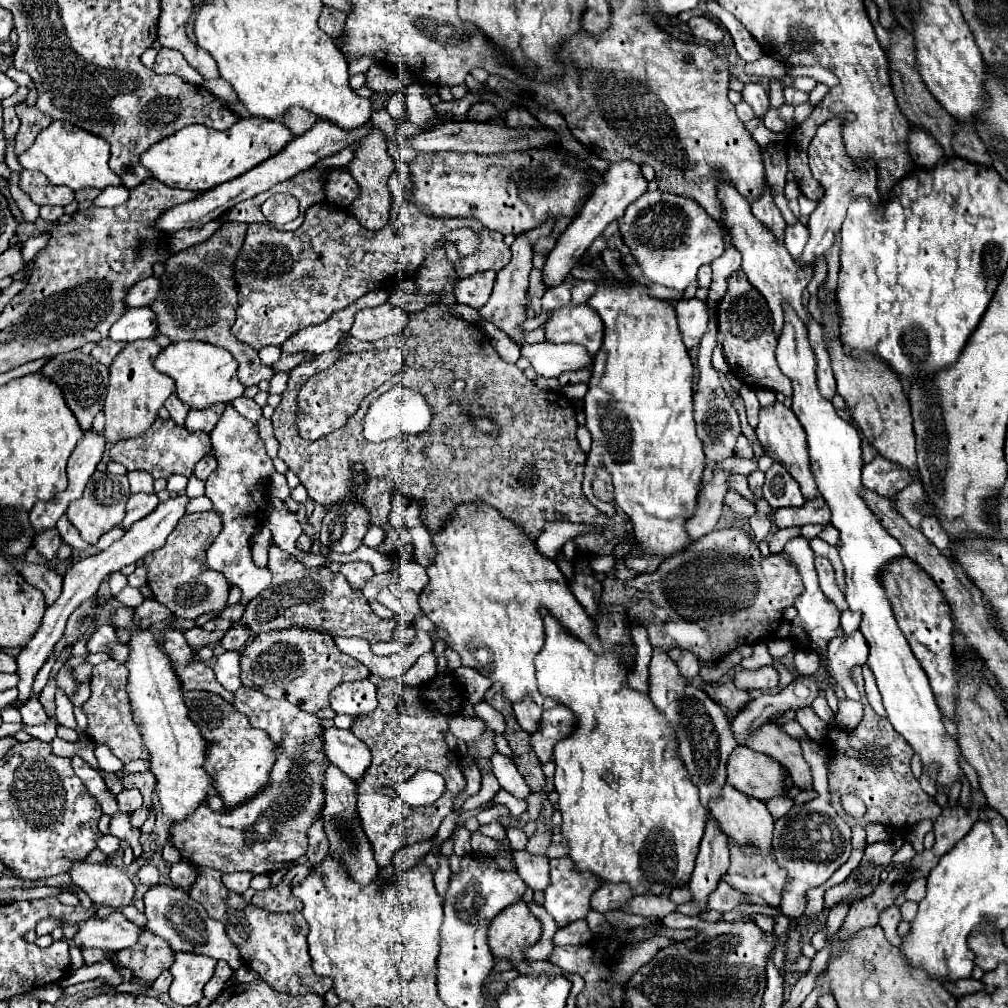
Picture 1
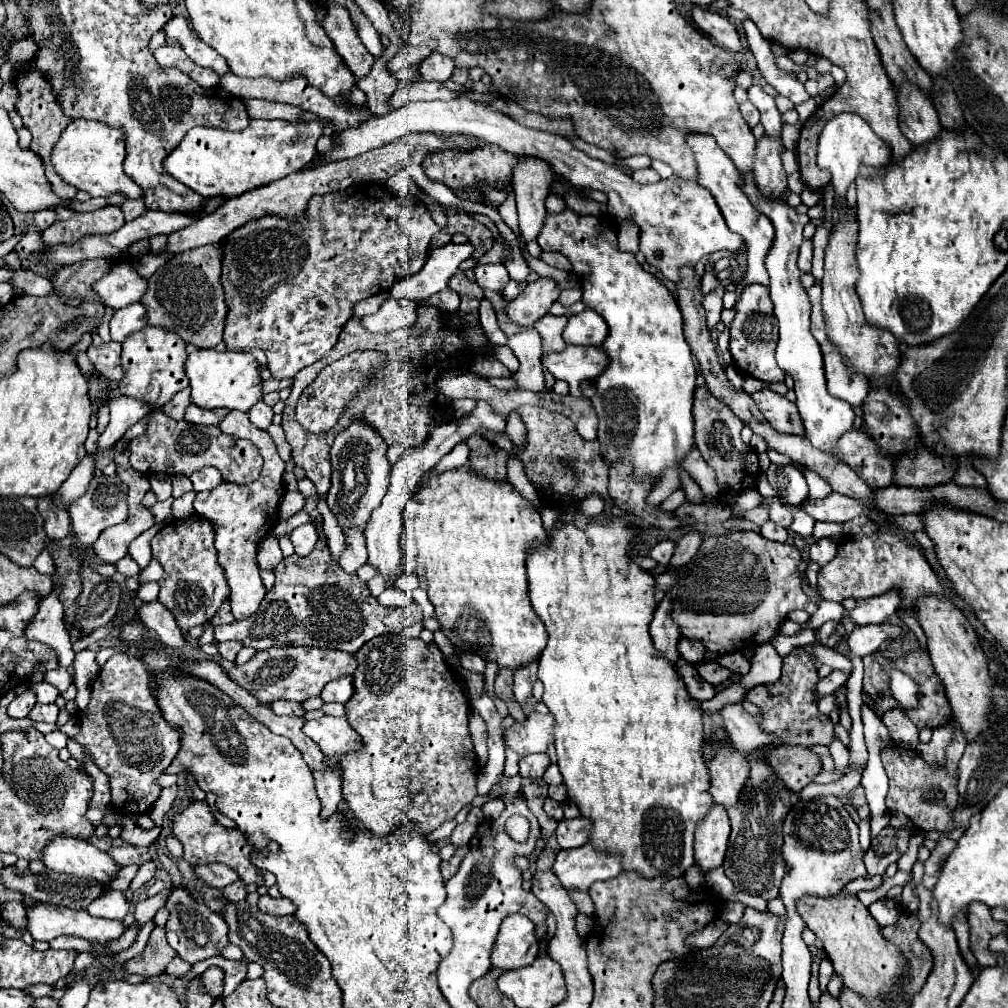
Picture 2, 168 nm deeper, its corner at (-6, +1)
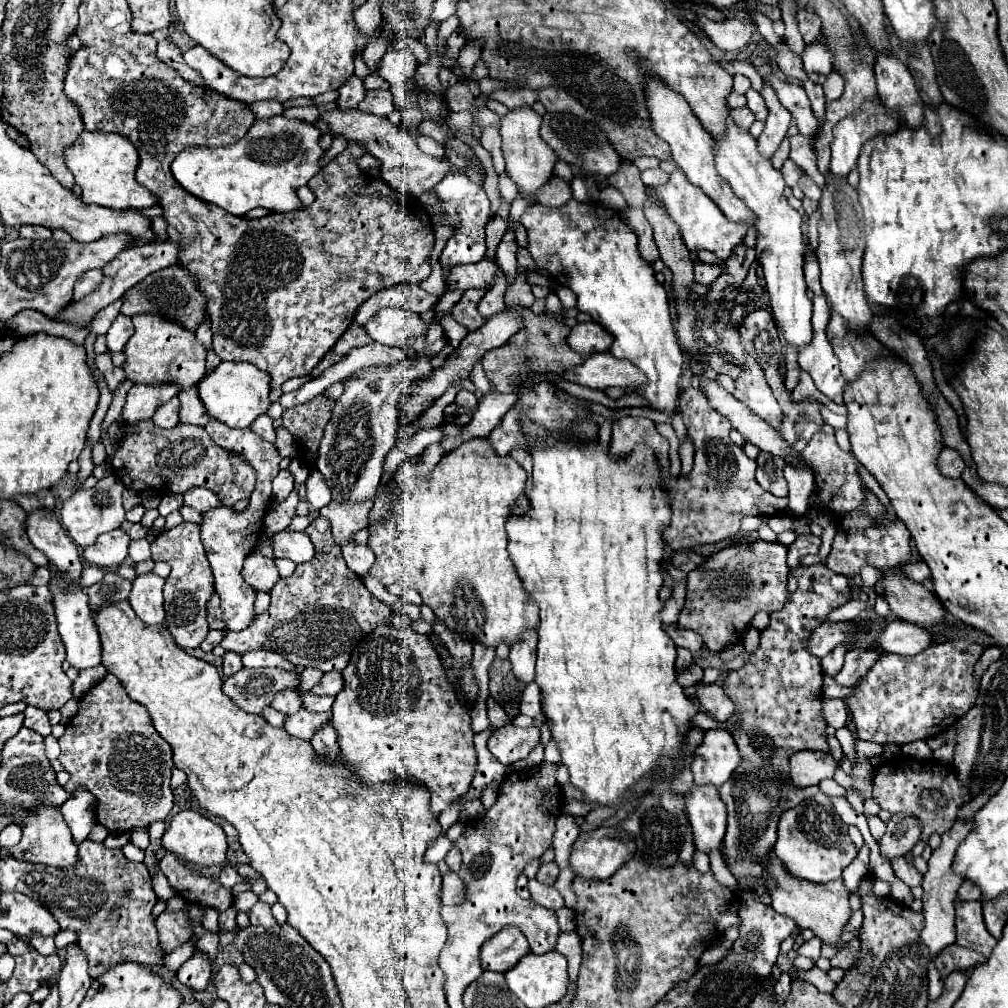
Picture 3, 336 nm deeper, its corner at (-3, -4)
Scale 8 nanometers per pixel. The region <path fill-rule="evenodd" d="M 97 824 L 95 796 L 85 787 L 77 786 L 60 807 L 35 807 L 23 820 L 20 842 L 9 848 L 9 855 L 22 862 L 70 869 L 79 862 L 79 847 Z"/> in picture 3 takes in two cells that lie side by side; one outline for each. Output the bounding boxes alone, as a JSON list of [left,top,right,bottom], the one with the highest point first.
[[59,786,97,845],[9,807,79,869]]

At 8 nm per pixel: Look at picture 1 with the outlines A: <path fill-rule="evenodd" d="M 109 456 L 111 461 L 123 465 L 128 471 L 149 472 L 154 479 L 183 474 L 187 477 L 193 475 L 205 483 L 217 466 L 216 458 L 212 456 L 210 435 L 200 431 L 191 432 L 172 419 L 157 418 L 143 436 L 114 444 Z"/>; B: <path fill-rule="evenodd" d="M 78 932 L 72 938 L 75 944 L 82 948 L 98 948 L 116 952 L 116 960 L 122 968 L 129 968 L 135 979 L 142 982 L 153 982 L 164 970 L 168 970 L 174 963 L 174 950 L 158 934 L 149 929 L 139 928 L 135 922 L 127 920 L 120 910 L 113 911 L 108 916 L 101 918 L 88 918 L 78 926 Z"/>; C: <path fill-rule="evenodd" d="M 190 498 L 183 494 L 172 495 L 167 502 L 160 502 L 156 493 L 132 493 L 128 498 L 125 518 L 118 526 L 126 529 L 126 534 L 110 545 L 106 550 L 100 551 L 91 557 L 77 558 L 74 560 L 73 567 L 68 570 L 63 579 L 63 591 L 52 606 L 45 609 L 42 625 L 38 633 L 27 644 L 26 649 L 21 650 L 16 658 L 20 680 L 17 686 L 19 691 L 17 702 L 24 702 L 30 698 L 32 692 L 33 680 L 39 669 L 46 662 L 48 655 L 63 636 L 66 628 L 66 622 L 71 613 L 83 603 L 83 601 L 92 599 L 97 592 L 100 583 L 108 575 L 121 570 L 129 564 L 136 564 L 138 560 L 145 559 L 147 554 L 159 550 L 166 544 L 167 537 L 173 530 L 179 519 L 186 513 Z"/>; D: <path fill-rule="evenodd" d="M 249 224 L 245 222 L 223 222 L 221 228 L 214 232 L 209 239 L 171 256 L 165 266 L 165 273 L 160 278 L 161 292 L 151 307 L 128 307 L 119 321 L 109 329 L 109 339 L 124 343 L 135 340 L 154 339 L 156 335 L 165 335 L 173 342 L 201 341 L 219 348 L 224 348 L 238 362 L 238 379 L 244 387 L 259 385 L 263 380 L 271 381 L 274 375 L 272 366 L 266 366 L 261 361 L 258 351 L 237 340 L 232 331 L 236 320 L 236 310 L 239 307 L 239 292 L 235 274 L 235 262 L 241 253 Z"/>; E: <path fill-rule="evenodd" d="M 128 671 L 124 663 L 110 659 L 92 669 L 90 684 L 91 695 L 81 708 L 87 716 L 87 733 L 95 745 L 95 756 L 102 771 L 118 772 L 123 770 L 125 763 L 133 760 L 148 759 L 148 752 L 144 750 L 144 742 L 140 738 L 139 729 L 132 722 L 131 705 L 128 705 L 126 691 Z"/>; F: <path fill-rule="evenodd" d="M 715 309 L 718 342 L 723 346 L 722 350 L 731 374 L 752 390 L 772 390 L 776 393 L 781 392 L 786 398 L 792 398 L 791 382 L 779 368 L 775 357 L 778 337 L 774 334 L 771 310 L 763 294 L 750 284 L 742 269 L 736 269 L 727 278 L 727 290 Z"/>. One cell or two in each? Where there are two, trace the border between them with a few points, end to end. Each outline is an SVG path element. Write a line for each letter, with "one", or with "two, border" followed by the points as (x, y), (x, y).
A: two, border (211, 453), (205, 454), (195, 464), (191, 470), (192, 474)
B: two, border (143, 930), (133, 945), (116, 952)
C: two, border (160, 502), (146, 516), (141, 517), (126, 529)
D: two, border (150, 307), (156, 317), (158, 333)
E: two, border (96, 743), (105, 743), (124, 763)
F: one

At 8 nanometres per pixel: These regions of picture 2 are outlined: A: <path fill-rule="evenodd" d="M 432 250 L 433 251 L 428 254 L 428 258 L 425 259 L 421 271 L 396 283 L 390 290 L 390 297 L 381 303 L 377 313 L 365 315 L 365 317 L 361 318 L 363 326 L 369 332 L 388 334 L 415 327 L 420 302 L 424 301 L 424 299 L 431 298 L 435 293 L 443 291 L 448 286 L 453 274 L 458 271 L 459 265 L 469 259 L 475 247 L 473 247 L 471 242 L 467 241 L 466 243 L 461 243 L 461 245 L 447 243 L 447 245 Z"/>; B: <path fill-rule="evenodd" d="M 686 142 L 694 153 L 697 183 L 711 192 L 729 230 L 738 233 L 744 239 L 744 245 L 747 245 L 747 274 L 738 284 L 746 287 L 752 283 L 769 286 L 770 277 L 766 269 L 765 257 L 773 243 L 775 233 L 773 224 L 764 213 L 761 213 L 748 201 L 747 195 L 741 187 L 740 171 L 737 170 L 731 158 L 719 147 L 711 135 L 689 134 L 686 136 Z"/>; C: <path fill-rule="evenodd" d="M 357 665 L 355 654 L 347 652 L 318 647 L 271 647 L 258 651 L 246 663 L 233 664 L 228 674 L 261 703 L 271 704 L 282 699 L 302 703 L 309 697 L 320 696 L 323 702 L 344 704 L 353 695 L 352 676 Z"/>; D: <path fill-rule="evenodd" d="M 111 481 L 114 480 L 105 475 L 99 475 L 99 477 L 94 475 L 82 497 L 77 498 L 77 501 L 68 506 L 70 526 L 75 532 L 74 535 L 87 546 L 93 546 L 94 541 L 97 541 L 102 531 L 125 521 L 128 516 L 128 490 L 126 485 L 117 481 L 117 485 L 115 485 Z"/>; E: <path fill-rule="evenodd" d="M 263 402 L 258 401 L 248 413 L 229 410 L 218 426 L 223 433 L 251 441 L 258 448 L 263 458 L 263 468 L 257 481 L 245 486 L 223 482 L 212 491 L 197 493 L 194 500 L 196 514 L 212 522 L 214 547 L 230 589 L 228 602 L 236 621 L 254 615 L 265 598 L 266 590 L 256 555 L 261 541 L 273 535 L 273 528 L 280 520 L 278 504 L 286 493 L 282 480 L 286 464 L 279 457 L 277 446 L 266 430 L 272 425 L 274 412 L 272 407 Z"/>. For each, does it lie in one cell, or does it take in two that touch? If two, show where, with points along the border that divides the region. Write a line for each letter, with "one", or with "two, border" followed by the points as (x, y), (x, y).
A: two, border (390, 296), (407, 297), (419, 302)
B: one
C: two, border (351, 676), (346, 674), (334, 678), (320, 691), (320, 695)
D: one
E: two, border (248, 413), (248, 418), (256, 426), (265, 430)

